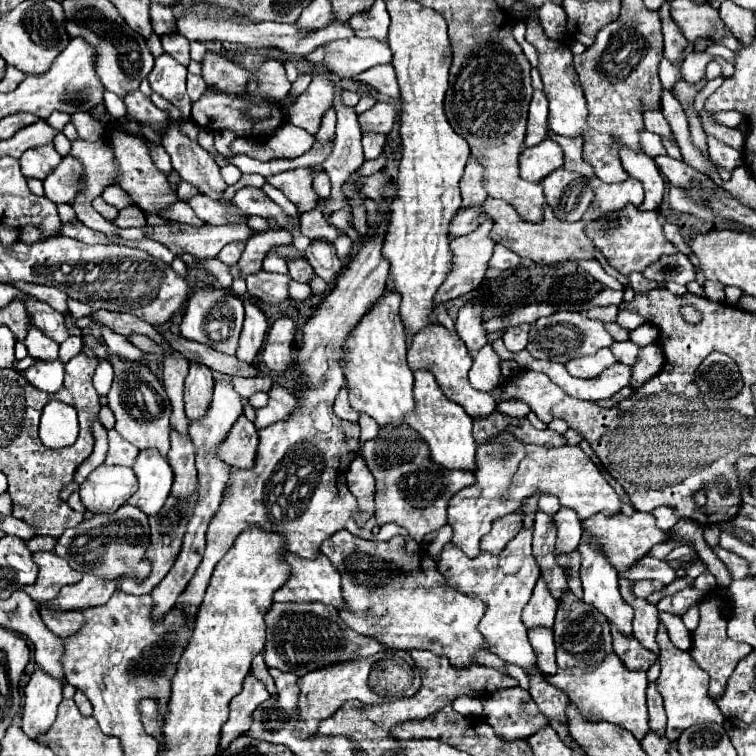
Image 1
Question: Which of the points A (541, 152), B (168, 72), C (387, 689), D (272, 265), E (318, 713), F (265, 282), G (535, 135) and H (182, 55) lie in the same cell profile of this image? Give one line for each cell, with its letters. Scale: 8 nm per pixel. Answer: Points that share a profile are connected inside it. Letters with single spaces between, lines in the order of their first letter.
A
B
C E
D
F
G
H

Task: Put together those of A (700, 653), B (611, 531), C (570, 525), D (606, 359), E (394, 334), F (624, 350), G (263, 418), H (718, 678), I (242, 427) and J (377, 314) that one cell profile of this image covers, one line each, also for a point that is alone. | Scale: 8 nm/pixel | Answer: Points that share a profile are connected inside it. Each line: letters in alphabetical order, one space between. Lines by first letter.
A H
B
C
D
E J
F
G
I

